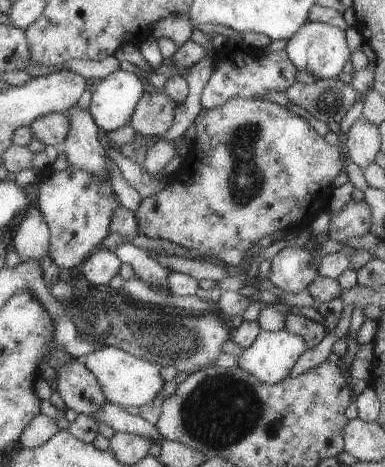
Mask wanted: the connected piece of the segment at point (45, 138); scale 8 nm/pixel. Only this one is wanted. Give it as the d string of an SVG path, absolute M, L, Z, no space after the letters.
M69 111L65 113L50 113L40 116L40 119L30 125L36 139L45 145L63 144L72 132L72 118Z

